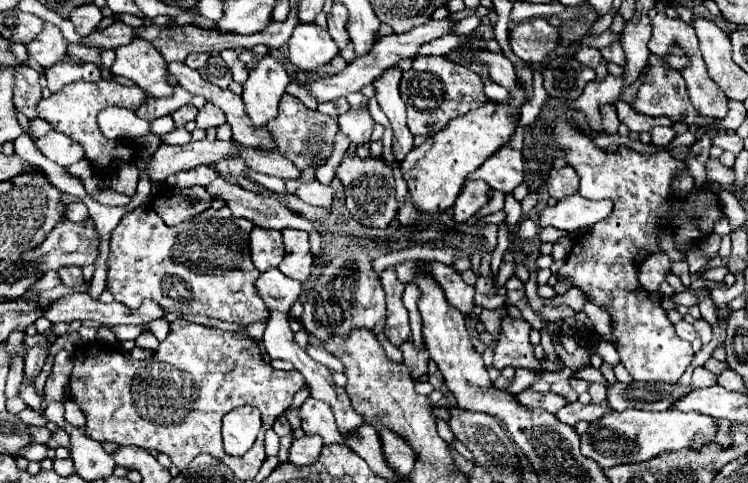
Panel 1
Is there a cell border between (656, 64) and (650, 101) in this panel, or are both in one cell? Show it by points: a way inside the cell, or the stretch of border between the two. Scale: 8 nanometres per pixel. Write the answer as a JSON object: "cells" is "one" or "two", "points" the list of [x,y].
{"cells":"one","points":[[659,84]]}

